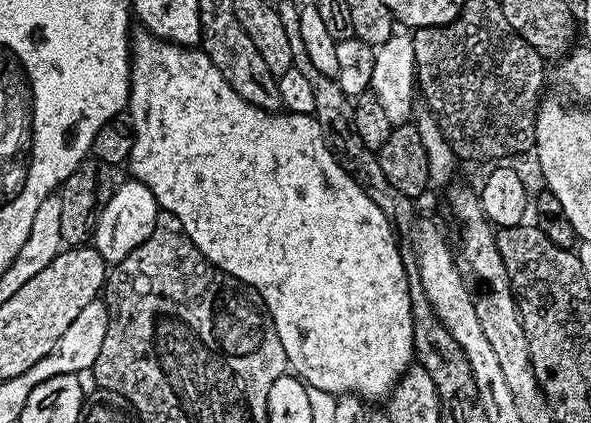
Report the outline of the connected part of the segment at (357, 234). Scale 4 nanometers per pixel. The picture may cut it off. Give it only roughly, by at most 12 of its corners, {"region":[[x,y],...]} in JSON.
{"region":[[130,41],[131,176],[263,290],[291,372],[387,398],[396,230],[315,116]]}

